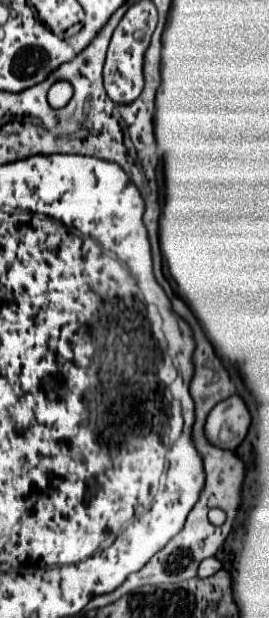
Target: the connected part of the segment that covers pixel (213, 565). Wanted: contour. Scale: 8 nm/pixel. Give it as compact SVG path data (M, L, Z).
M209 557L209 559L201 561L197 575L199 575L199 577L211 577L211 575L215 575L219 569L221 569L221 561L215 559L215 557Z

